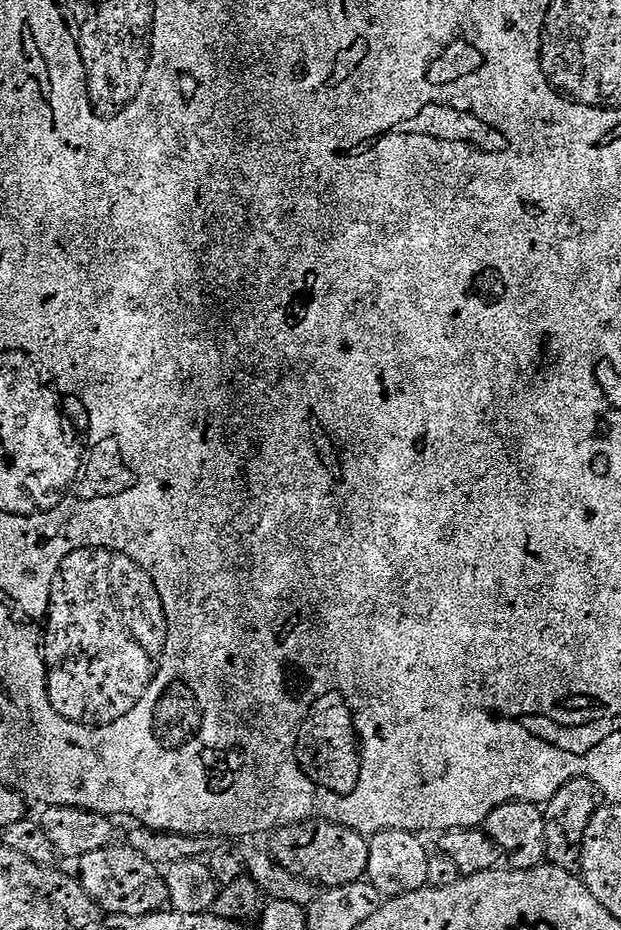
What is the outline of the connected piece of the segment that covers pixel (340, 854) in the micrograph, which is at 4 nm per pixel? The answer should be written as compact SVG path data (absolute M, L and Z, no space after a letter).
M326 820L285 824L271 833L270 840L270 855L278 866L321 889L359 884L367 877L368 840L340 824L330 824Z

